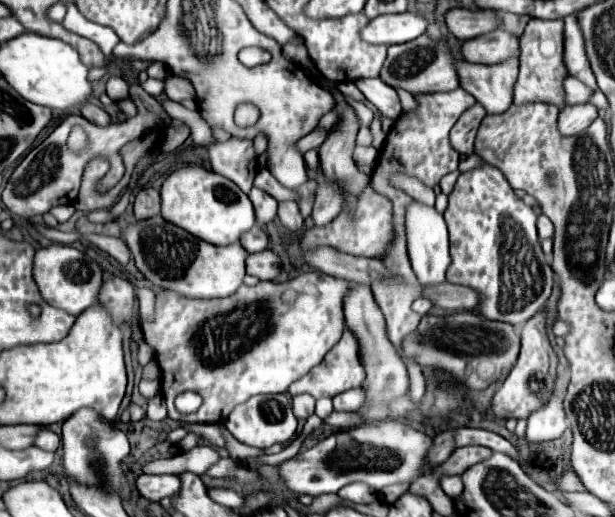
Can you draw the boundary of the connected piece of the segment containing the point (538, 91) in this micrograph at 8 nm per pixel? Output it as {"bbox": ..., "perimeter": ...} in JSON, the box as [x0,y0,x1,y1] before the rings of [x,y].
{"bbox":[514,18,568,108],"perimeter":[[[530,18],[524,34],[520,36],[520,74],[514,84],[514,102],[546,102],[558,108],[564,106],[564,78],[568,70],[564,66],[564,20],[542,20]]]}

